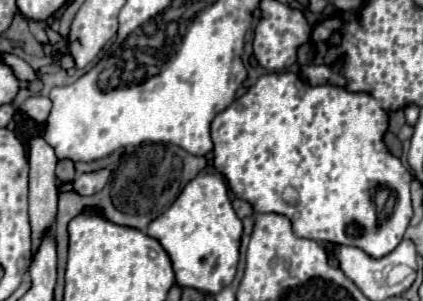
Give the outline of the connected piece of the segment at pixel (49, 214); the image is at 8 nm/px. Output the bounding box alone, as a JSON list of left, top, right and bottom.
[28,137,58,251]

